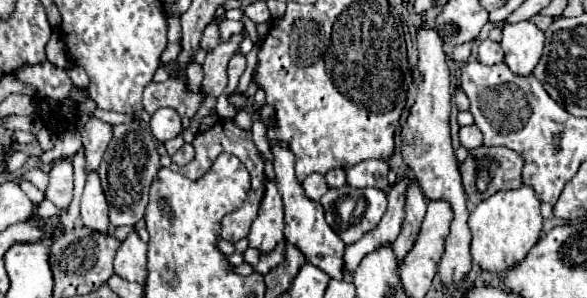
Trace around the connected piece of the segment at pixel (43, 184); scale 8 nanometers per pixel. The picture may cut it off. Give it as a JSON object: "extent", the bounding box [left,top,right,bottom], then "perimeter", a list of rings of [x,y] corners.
{"extent":[17,167,49,191],"perimeter":[[[35,167],[35,169],[27,171],[27,173],[21,175],[17,181],[21,181],[21,179],[29,179],[35,187],[39,187],[39,191],[45,191],[45,189],[47,189],[47,183],[49,183],[49,175],[47,175],[47,171],[41,169],[41,167]]]}

